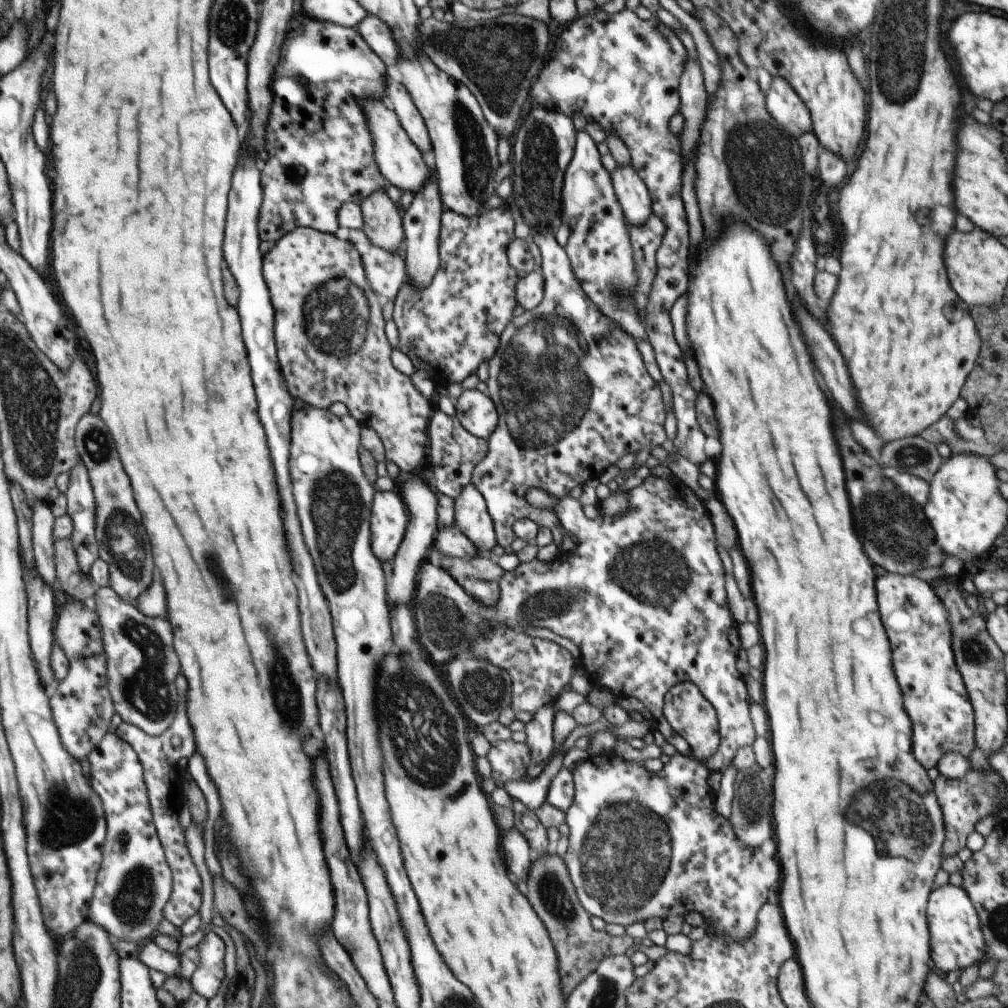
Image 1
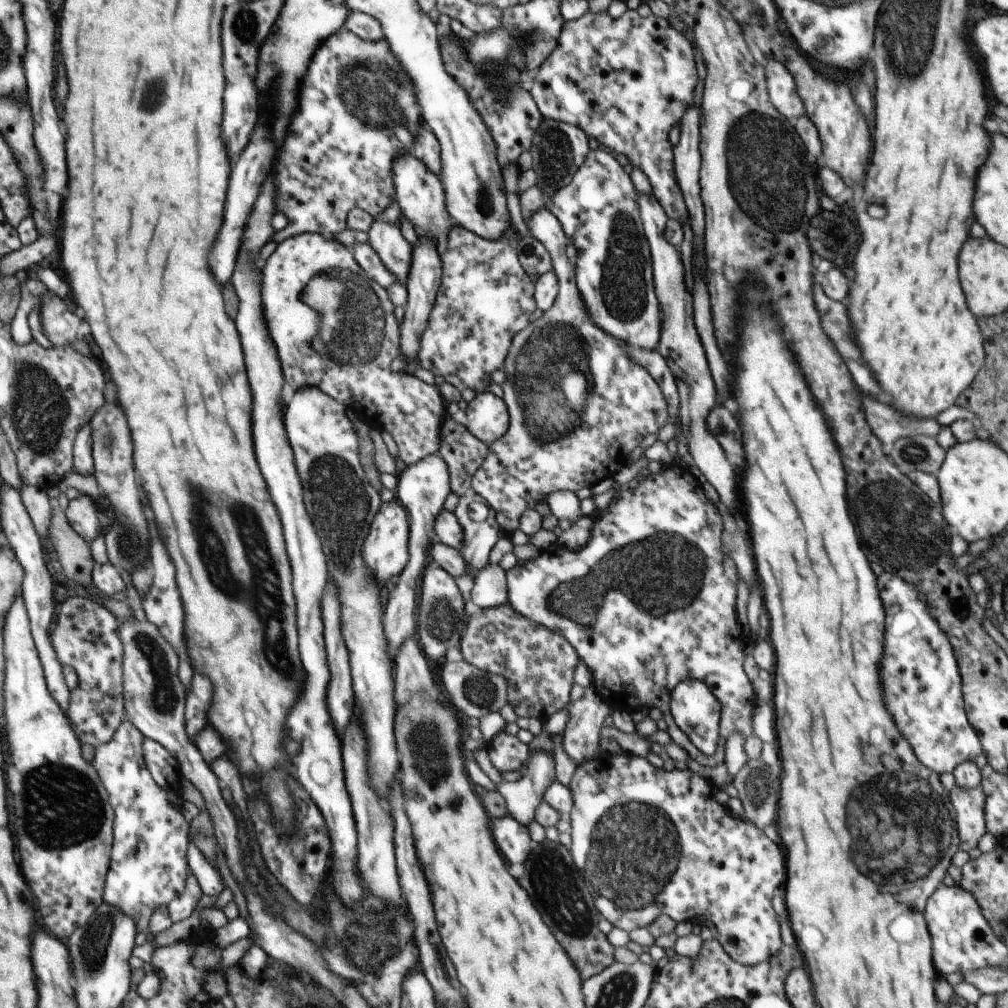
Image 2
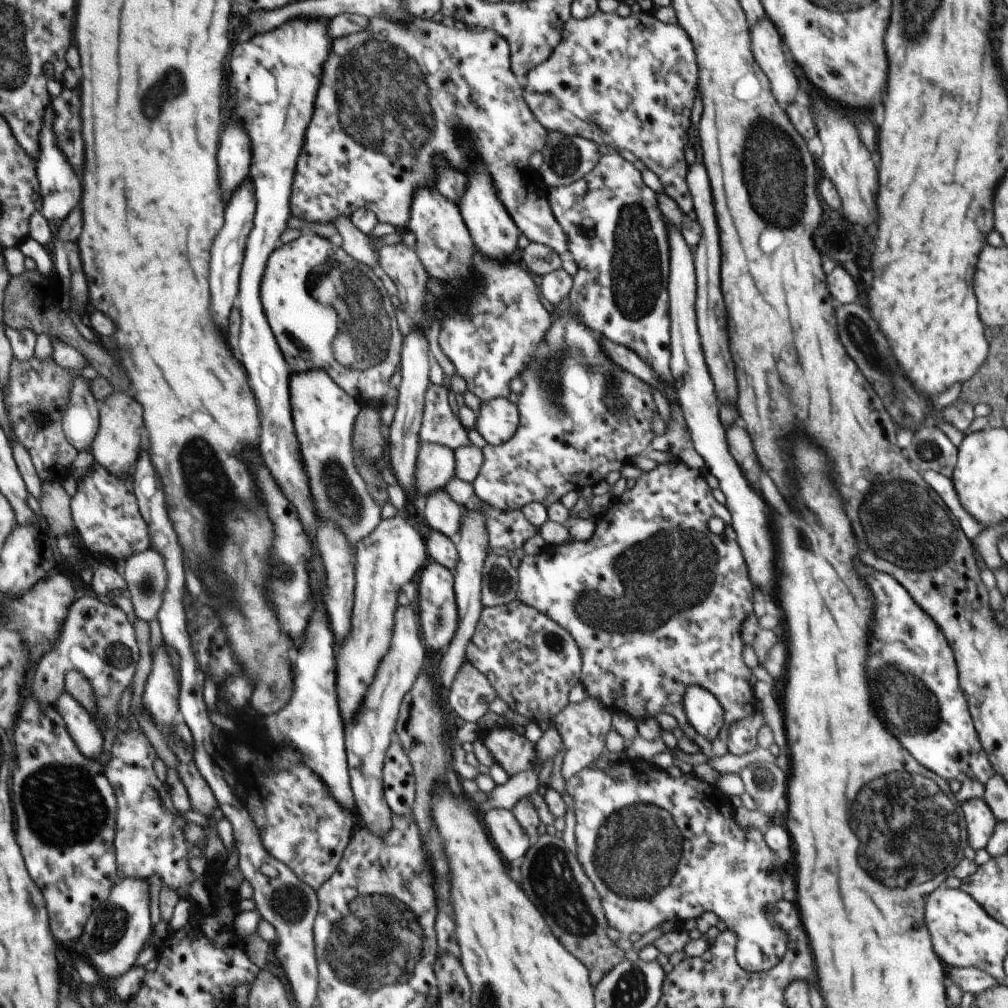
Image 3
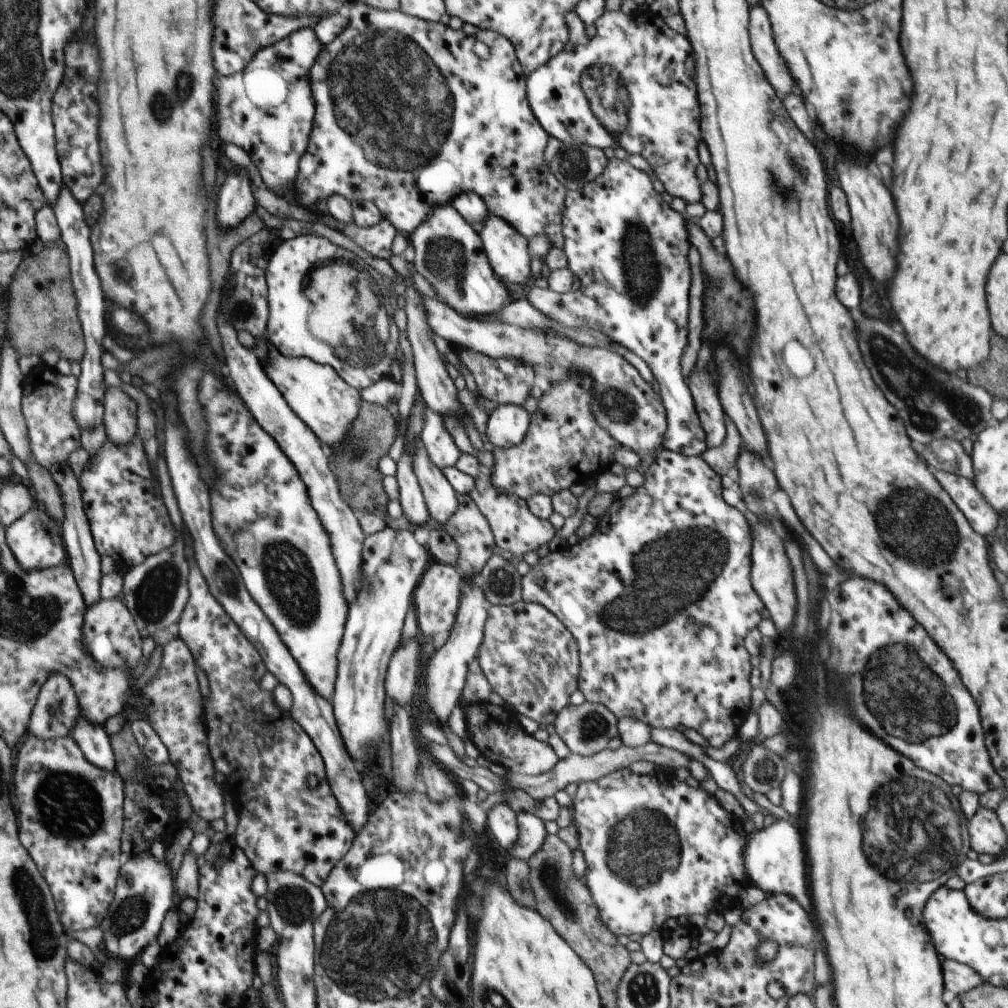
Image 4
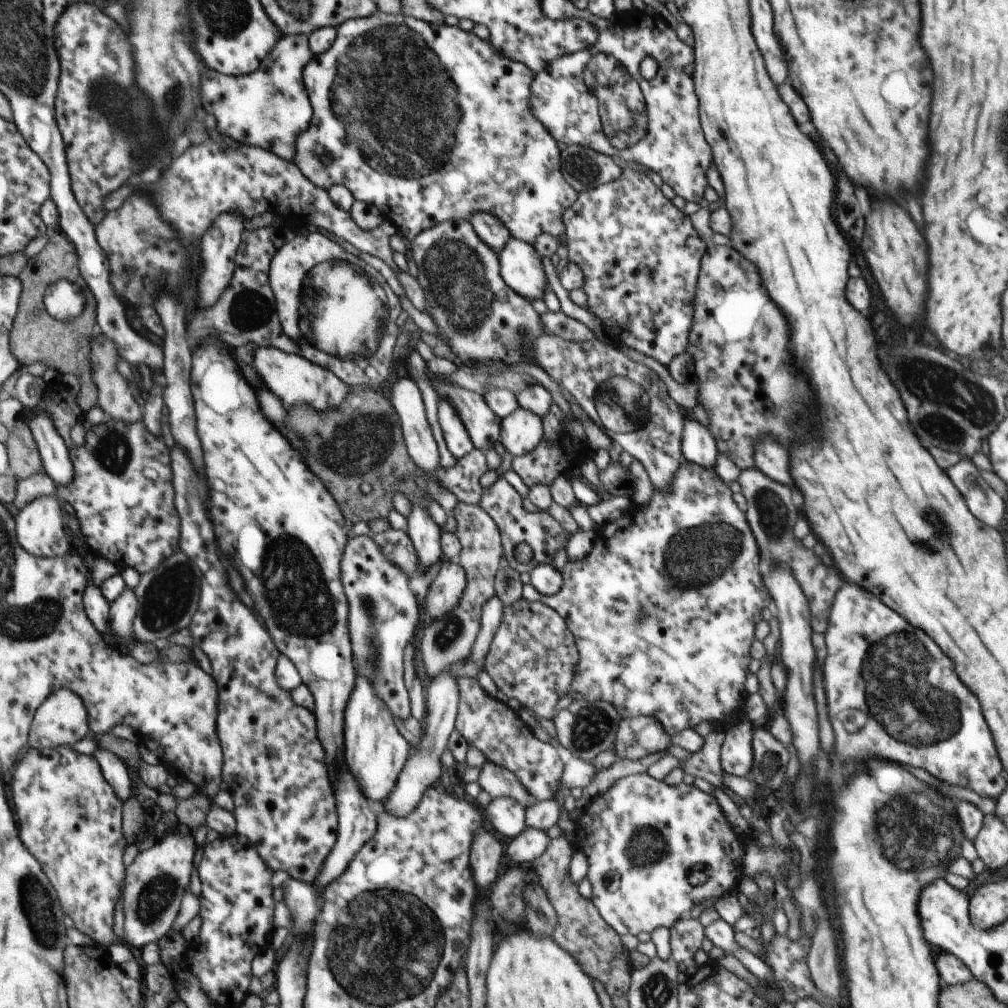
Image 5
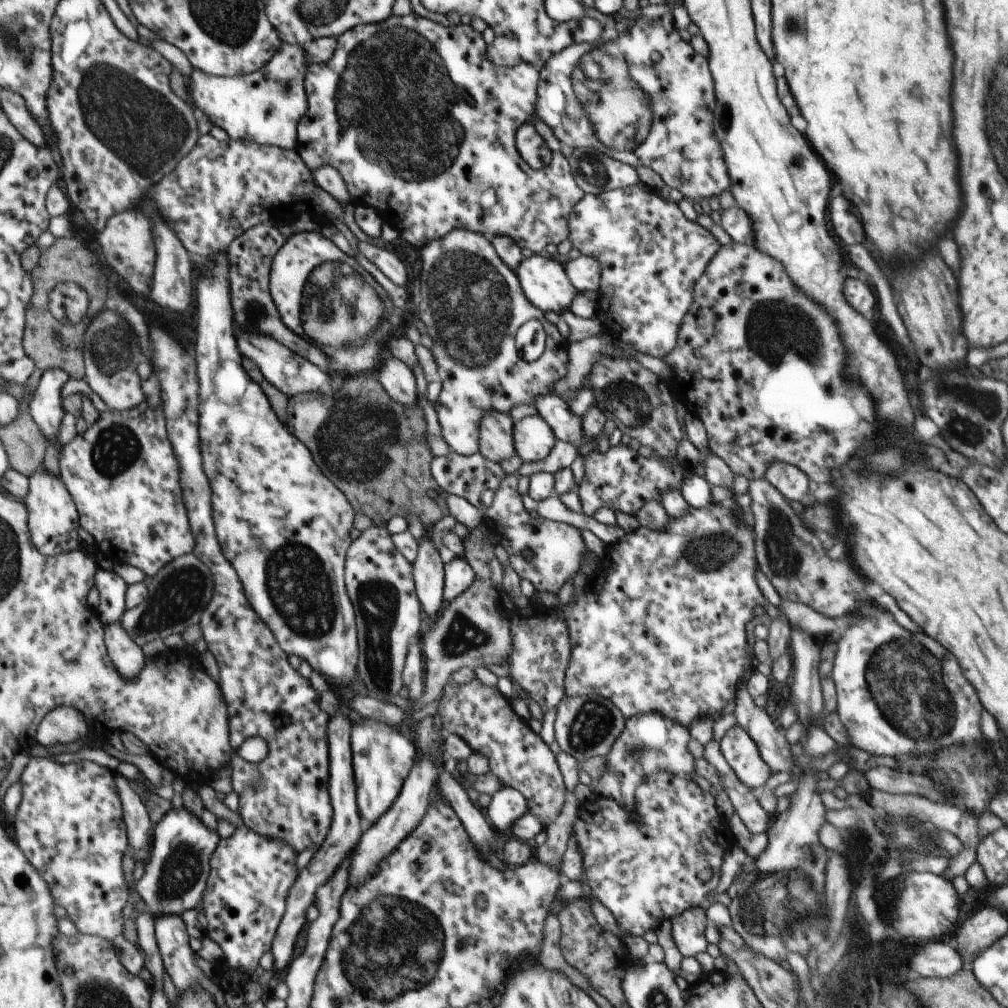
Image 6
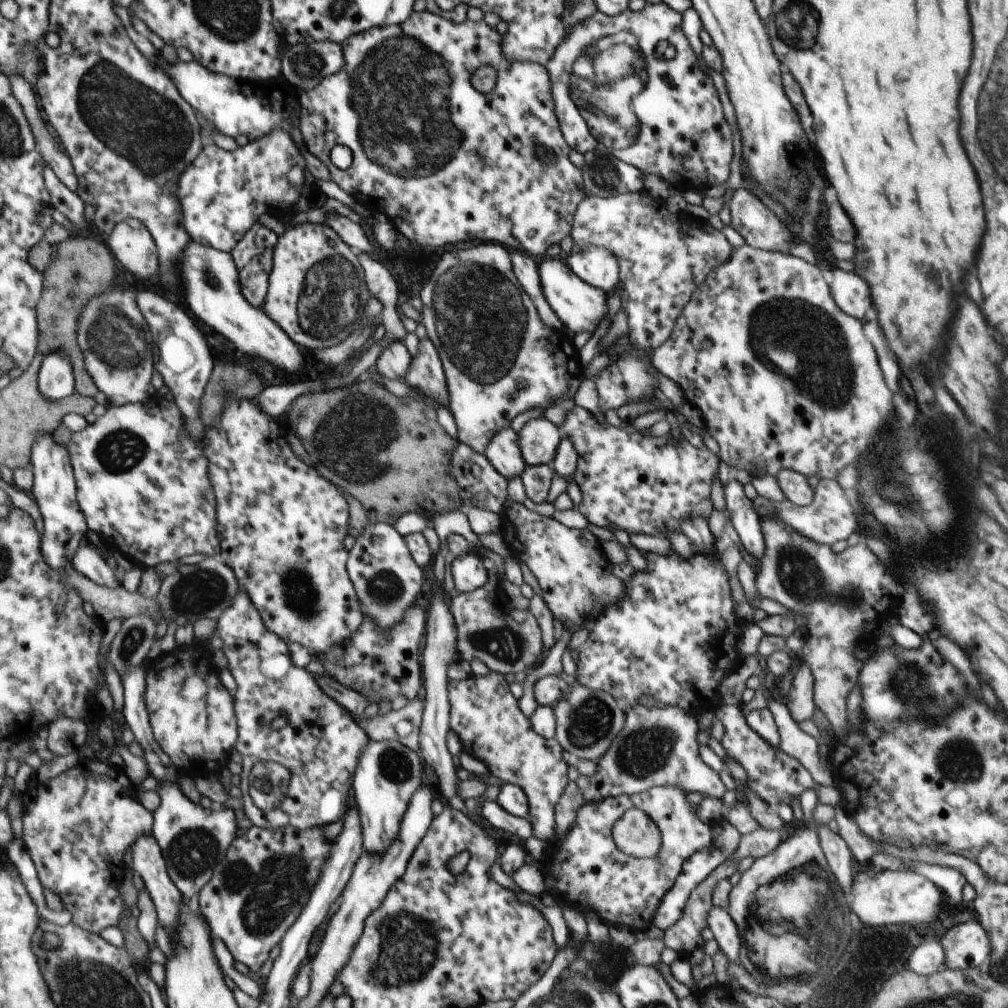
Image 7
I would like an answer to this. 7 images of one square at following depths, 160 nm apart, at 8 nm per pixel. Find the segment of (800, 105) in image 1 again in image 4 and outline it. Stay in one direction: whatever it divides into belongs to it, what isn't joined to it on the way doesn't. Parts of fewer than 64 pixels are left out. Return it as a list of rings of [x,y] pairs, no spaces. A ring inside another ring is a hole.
[[[762,6],[750,8],[750,42],[752,42],[754,56],[758,58],[766,78],[770,80],[770,84],[774,86],[774,90],[778,94],[778,98],[784,98],[792,90],[794,80],[786,68],[786,62],[778,54],[774,34],[770,28],[770,20]]]

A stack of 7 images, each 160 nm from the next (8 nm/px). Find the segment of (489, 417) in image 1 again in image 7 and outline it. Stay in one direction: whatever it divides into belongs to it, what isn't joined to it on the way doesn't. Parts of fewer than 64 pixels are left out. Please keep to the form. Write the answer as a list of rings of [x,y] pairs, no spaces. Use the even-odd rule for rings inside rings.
[[[534,415],[517,435],[528,466],[552,465],[562,437],[556,425],[542,415]]]

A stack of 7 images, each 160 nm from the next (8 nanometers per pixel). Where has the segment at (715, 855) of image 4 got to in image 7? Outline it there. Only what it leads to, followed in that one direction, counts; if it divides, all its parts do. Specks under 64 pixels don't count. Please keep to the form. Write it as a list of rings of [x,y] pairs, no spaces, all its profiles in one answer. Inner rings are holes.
[[[664,785],[663,787],[652,787],[650,790],[636,793],[630,796],[626,795],[618,795],[615,797],[606,797],[605,799],[599,801],[590,801],[589,803],[584,803],[577,812],[576,820],[574,824],[570,826],[565,834],[565,837],[562,837],[558,842],[553,842],[551,845],[548,845],[546,851],[544,853],[544,858],[539,862],[540,870],[542,874],[546,872],[548,875],[551,875],[555,879],[555,883],[553,887],[549,890],[548,894],[556,897],[563,901],[563,903],[567,903],[572,905],[573,907],[580,908],[580,910],[590,910],[594,911],[606,924],[610,926],[625,926],[631,928],[631,930],[639,936],[644,935],[644,933],[653,925],[653,918],[655,912],[657,911],[657,906],[661,903],[663,896],[669,892],[669,890],[674,886],[676,877],[682,872],[684,861],[687,858],[690,858],[691,854],[698,852],[702,849],[710,849],[714,846],[714,834],[716,834],[714,830],[714,825],[708,826],[703,824],[696,816],[696,807],[690,806],[687,800],[687,794],[680,790],[678,787],[673,787],[670,785]],[[637,808],[643,810],[647,815],[650,815],[650,818],[657,823],[657,827],[661,832],[661,851],[658,855],[651,859],[637,859],[636,857],[624,854],[621,850],[618,850],[616,843],[613,839],[613,826],[614,823],[625,813],[627,809]]]

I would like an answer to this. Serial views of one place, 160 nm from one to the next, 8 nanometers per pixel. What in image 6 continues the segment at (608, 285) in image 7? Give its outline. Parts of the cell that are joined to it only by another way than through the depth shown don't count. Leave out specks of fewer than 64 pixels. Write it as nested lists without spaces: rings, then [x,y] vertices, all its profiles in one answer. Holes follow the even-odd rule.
[[[580,256],[564,267],[570,284],[579,292],[595,292],[600,289],[600,264],[592,256]]]

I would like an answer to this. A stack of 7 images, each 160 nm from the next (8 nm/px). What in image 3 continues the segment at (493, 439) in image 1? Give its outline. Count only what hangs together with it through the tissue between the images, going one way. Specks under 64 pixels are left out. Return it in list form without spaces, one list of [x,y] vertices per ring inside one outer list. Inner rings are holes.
[[[388,14],[373,16],[369,19],[368,27],[368,29],[360,32],[332,40],[330,54],[322,65],[319,82],[320,90],[318,90],[318,98],[316,98],[316,110],[314,110],[311,123],[306,129],[305,141],[298,157],[289,200],[291,214],[308,222],[327,224],[329,222],[334,223],[338,216],[350,216],[356,209],[365,208],[371,210],[380,223],[390,223],[395,226],[396,230],[405,231],[411,217],[411,204],[415,192],[422,187],[435,188],[437,172],[432,166],[433,157],[441,157],[448,165],[462,171],[464,174],[472,171],[475,168],[475,164],[486,169],[491,176],[495,193],[510,213],[520,232],[531,243],[540,243],[553,248],[559,255],[564,254],[567,250],[568,239],[565,231],[562,230],[562,227],[553,215],[549,198],[547,197],[550,188],[545,184],[540,171],[530,167],[528,163],[529,156],[532,156],[538,150],[541,151],[546,146],[548,133],[542,124],[539,123],[539,120],[534,118],[532,111],[526,104],[523,86],[518,82],[516,75],[511,69],[510,49],[506,39],[501,34],[494,32],[494,30],[470,28],[460,30],[460,28],[448,27],[443,23],[437,23],[433,19],[412,15],[406,16],[404,20],[392,20]],[[410,56],[420,64],[422,70],[430,70],[430,74],[432,74],[432,92],[429,92],[429,94],[428,86],[424,82],[424,74],[420,72],[420,68],[416,66],[416,62]],[[560,314],[552,323],[544,346],[538,348],[528,368],[520,376],[525,388],[517,403],[519,425],[514,436],[501,445],[486,447],[483,451],[480,472],[471,485],[484,502],[500,510],[522,510],[533,502],[548,508],[570,491],[580,494],[585,486],[596,486],[612,470],[622,470],[626,464],[631,464],[634,456],[644,455],[650,450],[655,437],[652,419],[657,412],[652,388],[614,365],[604,354],[599,338],[576,314],[574,317]],[[608,389],[614,389],[619,399],[623,400],[625,406],[620,413],[612,413],[606,408],[603,396]]]

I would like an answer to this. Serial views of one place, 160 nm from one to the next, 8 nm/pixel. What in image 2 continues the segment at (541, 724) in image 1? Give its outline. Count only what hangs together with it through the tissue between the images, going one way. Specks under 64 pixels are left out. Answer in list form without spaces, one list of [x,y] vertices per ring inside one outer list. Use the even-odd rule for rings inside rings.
[[[536,751],[528,760],[520,780],[515,782],[502,780],[495,785],[506,801],[508,814],[528,827],[535,820],[535,810],[543,801],[546,789],[554,781],[552,755]]]

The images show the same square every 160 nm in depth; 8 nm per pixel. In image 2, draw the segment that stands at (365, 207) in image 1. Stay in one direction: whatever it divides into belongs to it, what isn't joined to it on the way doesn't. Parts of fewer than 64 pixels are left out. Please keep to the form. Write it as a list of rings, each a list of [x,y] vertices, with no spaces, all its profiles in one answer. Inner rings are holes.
[[[374,219],[368,231],[370,246],[381,258],[384,266],[405,286],[413,261],[413,247],[400,233],[399,224]]]

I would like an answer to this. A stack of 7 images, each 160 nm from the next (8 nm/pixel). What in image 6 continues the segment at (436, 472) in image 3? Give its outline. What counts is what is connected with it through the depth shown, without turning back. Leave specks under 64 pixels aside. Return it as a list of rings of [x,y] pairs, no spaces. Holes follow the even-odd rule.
[[[456,228],[438,240],[430,240],[420,248],[422,274],[420,274],[419,318],[426,325],[434,345],[432,355],[438,365],[438,375],[442,392],[435,403],[438,421],[442,427],[442,437],[448,447],[460,455],[479,452],[478,424],[486,412],[500,412],[510,415],[510,410],[518,404],[532,405],[536,396],[551,394],[554,382],[566,377],[569,341],[560,335],[558,328],[548,322],[545,313],[536,308],[524,296],[520,282],[514,271],[500,260],[490,241],[478,232]],[[529,320],[538,320],[546,332],[546,342],[542,356],[534,362],[525,362],[522,352],[516,346],[518,328]]]

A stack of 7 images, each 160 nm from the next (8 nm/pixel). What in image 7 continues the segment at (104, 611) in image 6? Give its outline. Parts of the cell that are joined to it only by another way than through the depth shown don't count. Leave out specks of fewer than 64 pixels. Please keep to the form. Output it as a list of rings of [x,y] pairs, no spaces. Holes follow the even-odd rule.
[[[88,544],[82,545],[80,549],[74,553],[70,566],[74,567],[79,573],[87,576],[90,580],[97,582],[100,586],[108,588],[118,588],[120,582],[114,576],[114,570],[110,569],[110,565],[106,563],[106,559],[102,558],[92,546]]]

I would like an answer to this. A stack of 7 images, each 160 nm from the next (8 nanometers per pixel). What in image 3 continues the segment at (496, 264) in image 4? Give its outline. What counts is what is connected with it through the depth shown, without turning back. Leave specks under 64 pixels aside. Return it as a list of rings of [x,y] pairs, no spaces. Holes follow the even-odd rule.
[[[475,164],[475,168],[466,173],[466,176],[469,183],[465,195],[458,206],[474,241],[475,248],[482,255],[491,259],[497,259],[498,261],[518,256],[520,229],[516,226],[510,213],[495,193],[490,174],[483,167]]]

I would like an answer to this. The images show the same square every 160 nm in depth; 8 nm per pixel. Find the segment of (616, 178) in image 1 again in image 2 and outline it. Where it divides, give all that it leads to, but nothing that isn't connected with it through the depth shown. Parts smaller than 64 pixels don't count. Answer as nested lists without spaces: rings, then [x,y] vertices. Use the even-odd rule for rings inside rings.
[[[640,195],[638,200],[643,231],[651,250],[655,293],[661,306],[661,337],[656,350],[666,360],[668,368],[674,375],[679,392],[679,422],[682,438],[686,440],[691,454],[692,464],[696,465],[714,486],[722,504],[738,506],[738,476],[730,462],[724,456],[718,440],[710,432],[707,416],[716,406],[716,386],[710,376],[706,354],[700,342],[700,336],[694,328],[694,310],[692,294],[686,290],[686,272],[682,266],[680,252],[665,237],[668,215],[654,195]]]

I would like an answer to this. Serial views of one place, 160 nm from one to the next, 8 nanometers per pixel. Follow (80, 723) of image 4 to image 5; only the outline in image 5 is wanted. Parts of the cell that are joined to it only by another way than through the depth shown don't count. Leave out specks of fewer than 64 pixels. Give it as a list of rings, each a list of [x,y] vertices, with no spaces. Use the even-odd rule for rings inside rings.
[[[96,748],[95,759],[99,762],[105,778],[113,785],[117,797],[127,801],[133,796],[133,780],[127,770],[127,766],[115,754],[107,750]]]

